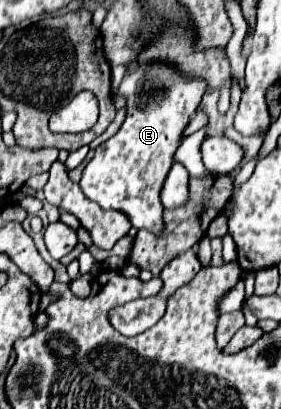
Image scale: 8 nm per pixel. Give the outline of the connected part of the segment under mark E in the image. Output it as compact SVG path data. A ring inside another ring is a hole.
M132 62L126 66L126 76L118 86L118 96L126 100L126 118L122 128L104 144L96 148L94 158L86 164L80 180L82 192L104 210L122 210L138 230L152 230L160 234L164 230L164 206L160 192L164 180L172 168L172 154L182 142L182 132L190 122L190 116L198 110L200 100L206 92L206 82L200 76L188 76L180 70L152 66L150 62ZM144 82L152 82L154 90L164 90L152 104L140 104L140 90Z

